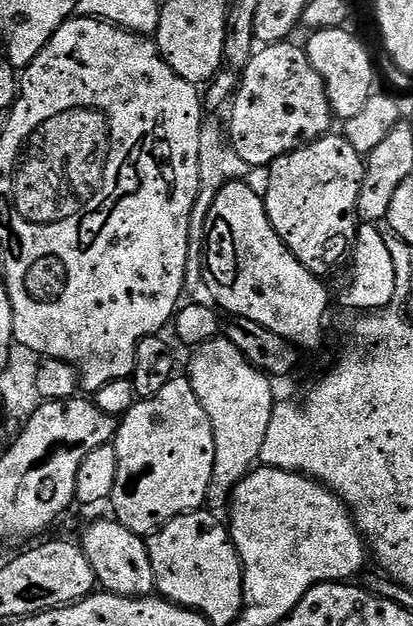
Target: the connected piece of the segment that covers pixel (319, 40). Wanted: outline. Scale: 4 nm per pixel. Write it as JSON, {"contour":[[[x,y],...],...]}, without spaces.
{"contour":[[[350,29],[317,30],[310,35],[311,39],[305,42],[305,49],[313,68],[321,76],[321,80],[327,89],[327,95],[331,100],[331,111],[339,120],[346,120],[361,113],[361,108],[369,104],[371,95],[376,89],[375,66],[371,63],[371,54],[363,47],[363,42],[355,34],[350,34]]]}

